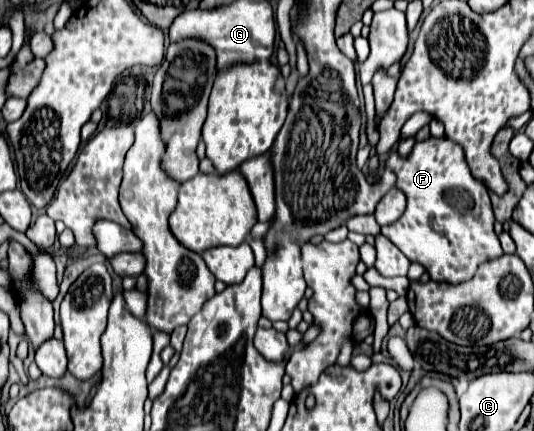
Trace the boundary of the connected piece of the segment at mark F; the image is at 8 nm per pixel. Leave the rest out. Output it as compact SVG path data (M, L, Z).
M427 139L419 141L413 147L413 153L407 159L401 159L397 151L393 151L385 163L385 167L393 169L397 173L397 189L401 189L407 195L407 209L403 217L399 217L395 223L381 227L381 233L389 237L413 263L421 263L429 273L433 281L447 281L447 283L463 283L475 275L479 265L497 259L503 255L503 249L499 245L497 233L493 229L493 207L489 193L485 185L481 185L473 175L469 173L469 167L463 157L461 145L453 143L451 139Z

